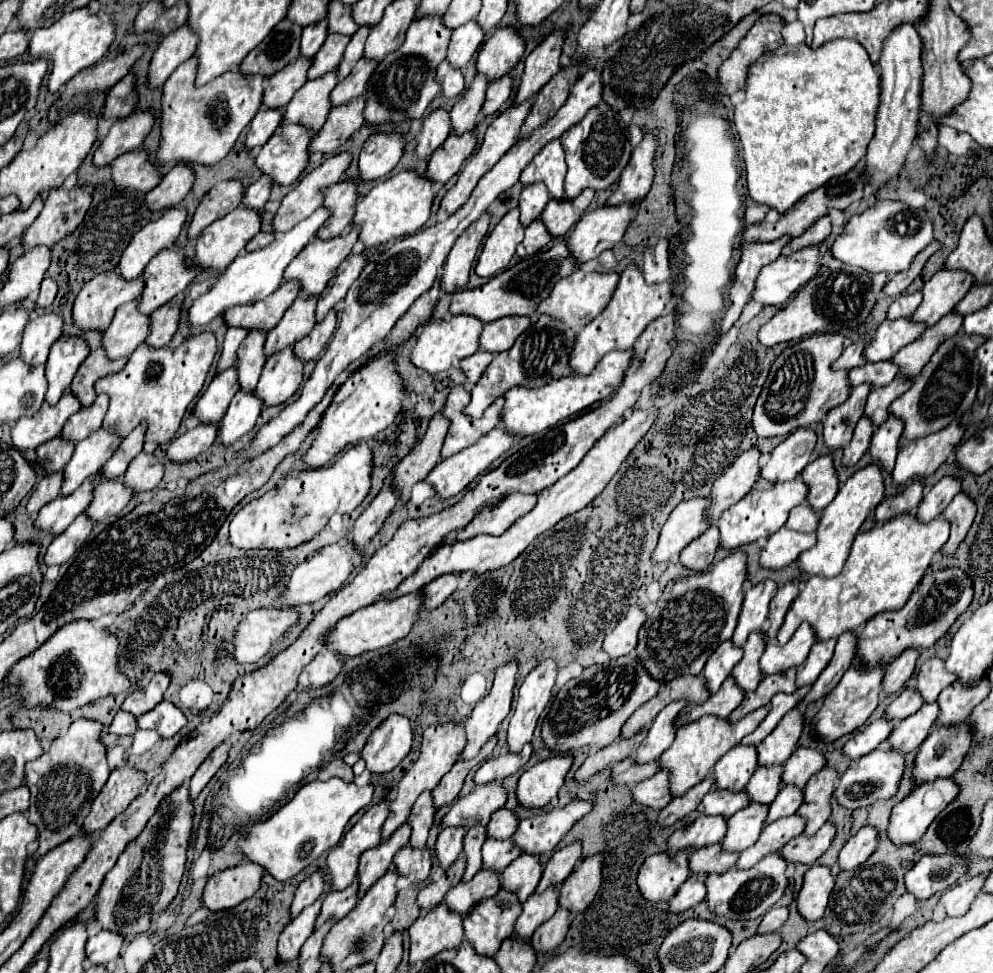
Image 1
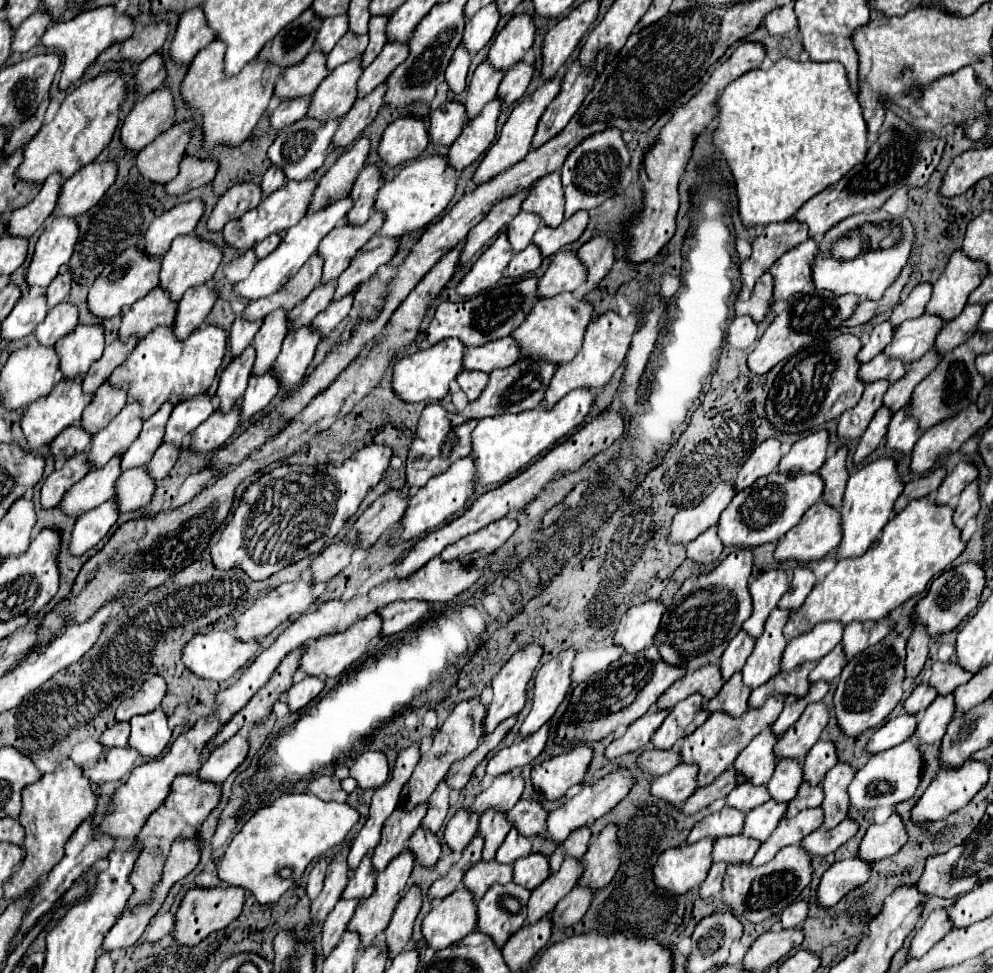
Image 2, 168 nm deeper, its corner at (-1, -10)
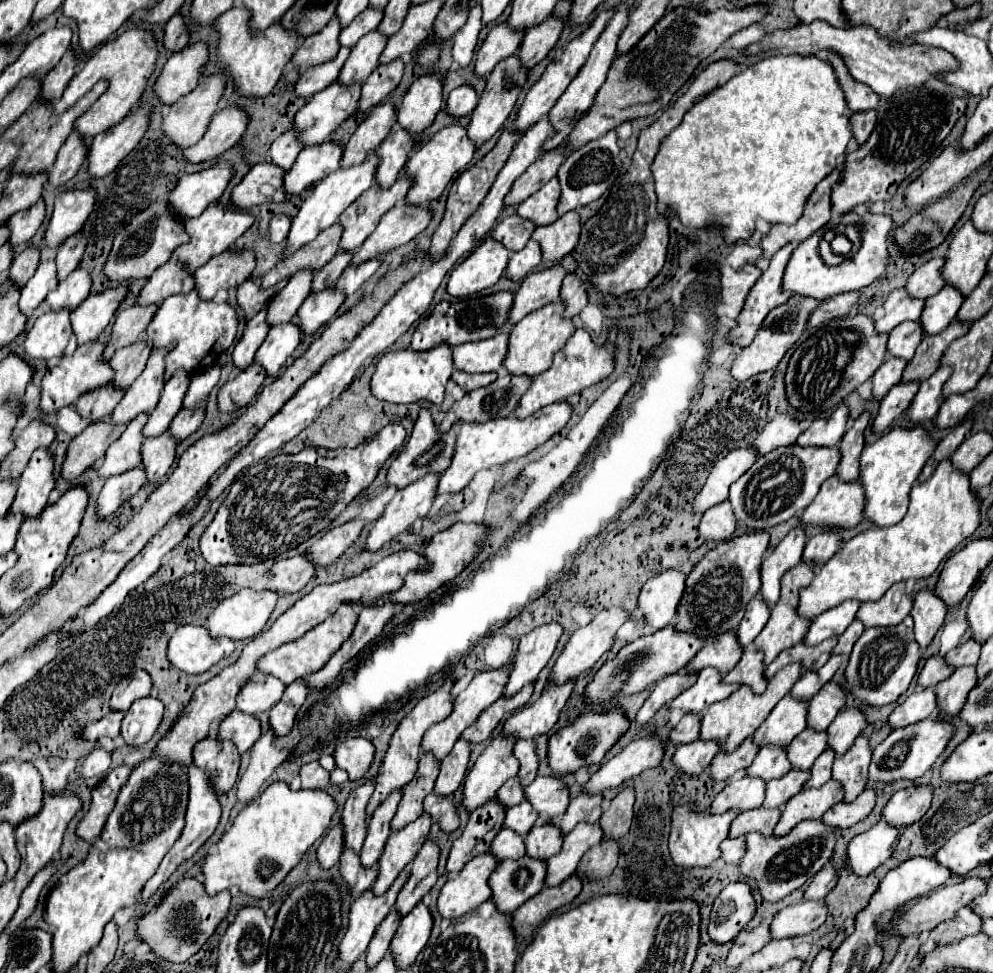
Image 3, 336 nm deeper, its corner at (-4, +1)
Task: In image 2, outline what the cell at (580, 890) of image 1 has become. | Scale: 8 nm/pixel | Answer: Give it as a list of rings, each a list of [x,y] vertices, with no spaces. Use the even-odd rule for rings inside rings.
[[[607,824],[581,858],[585,864],[585,872],[579,880],[581,886],[599,890],[613,880],[621,864],[621,846],[617,840],[617,828],[619,828],[617,824]]]

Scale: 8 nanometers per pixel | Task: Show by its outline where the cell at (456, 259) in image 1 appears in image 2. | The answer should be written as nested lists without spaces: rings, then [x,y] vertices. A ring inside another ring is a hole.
[[[521,190],[515,196],[509,196],[505,200],[501,200],[501,204],[495,204],[491,208],[491,212],[469,232],[467,236],[467,244],[463,248],[463,254],[459,258],[459,264],[465,264],[477,250],[481,250],[493,236],[497,236],[497,232],[507,226],[521,210],[521,202],[527,198],[529,190]]]

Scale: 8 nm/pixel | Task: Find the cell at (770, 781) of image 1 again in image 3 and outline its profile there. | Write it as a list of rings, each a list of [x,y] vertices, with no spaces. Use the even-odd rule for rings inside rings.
[[[804,729],[800,735],[792,739],[786,751],[788,751],[788,761],[792,763],[792,769],[808,771],[824,749],[826,749],[826,733]]]

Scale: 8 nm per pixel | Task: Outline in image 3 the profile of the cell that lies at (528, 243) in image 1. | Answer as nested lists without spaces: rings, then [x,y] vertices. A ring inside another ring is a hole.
[[[528,241],[524,249],[510,253],[510,261],[508,261],[508,277],[518,281],[524,279],[528,273],[532,273],[542,261],[542,253],[540,253],[540,245],[536,245],[536,241]]]

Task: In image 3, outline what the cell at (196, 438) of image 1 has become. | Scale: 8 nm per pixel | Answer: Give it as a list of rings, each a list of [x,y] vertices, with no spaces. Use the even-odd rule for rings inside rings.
[[[252,363],[252,367],[238,373],[218,391],[218,409],[228,415],[232,415],[236,411],[240,413],[242,409],[246,409],[250,405],[250,401],[256,399],[264,379],[266,379],[264,369],[260,369],[260,365],[256,365],[256,363]]]

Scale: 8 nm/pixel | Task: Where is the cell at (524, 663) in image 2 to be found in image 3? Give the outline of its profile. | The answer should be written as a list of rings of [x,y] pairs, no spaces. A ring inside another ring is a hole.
[[[550,623],[532,629],[528,635],[520,639],[504,691],[506,699],[516,695],[522,687],[534,685],[538,673],[546,667],[548,659],[552,657],[560,635],[562,635],[562,627],[558,623]]]

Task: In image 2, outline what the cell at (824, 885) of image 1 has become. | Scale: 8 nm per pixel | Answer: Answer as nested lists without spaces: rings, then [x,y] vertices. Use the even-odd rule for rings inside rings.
[[[847,858],[837,860],[825,870],[817,900],[821,906],[835,906],[845,894],[849,894],[853,888],[863,886],[871,876],[871,864],[863,862],[861,858]]]

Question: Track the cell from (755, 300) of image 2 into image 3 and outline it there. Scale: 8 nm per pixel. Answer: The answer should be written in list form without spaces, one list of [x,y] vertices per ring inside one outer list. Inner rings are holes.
[[[724,265],[720,269],[722,291],[720,301],[716,301],[716,315],[736,319],[748,297],[748,289],[752,289],[754,281],[760,279],[760,273],[762,269],[758,269],[756,265],[744,265],[738,271],[734,271],[730,265]]]

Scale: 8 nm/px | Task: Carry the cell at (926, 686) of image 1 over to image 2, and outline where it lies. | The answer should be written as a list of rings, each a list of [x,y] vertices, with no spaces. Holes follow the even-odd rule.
[[[935,662],[931,668],[929,684],[937,688],[939,694],[951,694],[957,686],[965,684],[973,674],[961,668],[957,662]]]

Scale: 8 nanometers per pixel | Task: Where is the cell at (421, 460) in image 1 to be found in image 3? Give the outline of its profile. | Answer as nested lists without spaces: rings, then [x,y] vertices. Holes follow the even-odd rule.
[[[352,519],[340,527],[332,527],[328,529],[310,549],[308,555],[312,557],[312,561],[316,565],[332,565],[336,559],[340,559],[344,555],[344,551],[360,537],[362,529],[372,523],[368,519]]]

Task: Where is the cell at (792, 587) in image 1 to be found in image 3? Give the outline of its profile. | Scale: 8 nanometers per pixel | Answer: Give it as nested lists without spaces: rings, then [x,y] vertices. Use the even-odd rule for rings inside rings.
[[[836,531],[820,533],[820,535],[812,537],[806,543],[802,561],[804,563],[812,563],[814,567],[820,567],[820,565],[824,565],[838,551],[838,545],[840,545],[840,537],[838,537]]]

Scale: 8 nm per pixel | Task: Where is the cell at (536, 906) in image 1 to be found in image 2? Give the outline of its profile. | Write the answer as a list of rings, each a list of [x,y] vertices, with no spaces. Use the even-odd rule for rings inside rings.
[[[565,856],[559,872],[547,876],[547,880],[531,892],[527,924],[537,922],[541,916],[551,912],[557,906],[557,900],[561,900],[561,896],[565,896],[579,882],[583,870],[585,866],[581,860]]]

